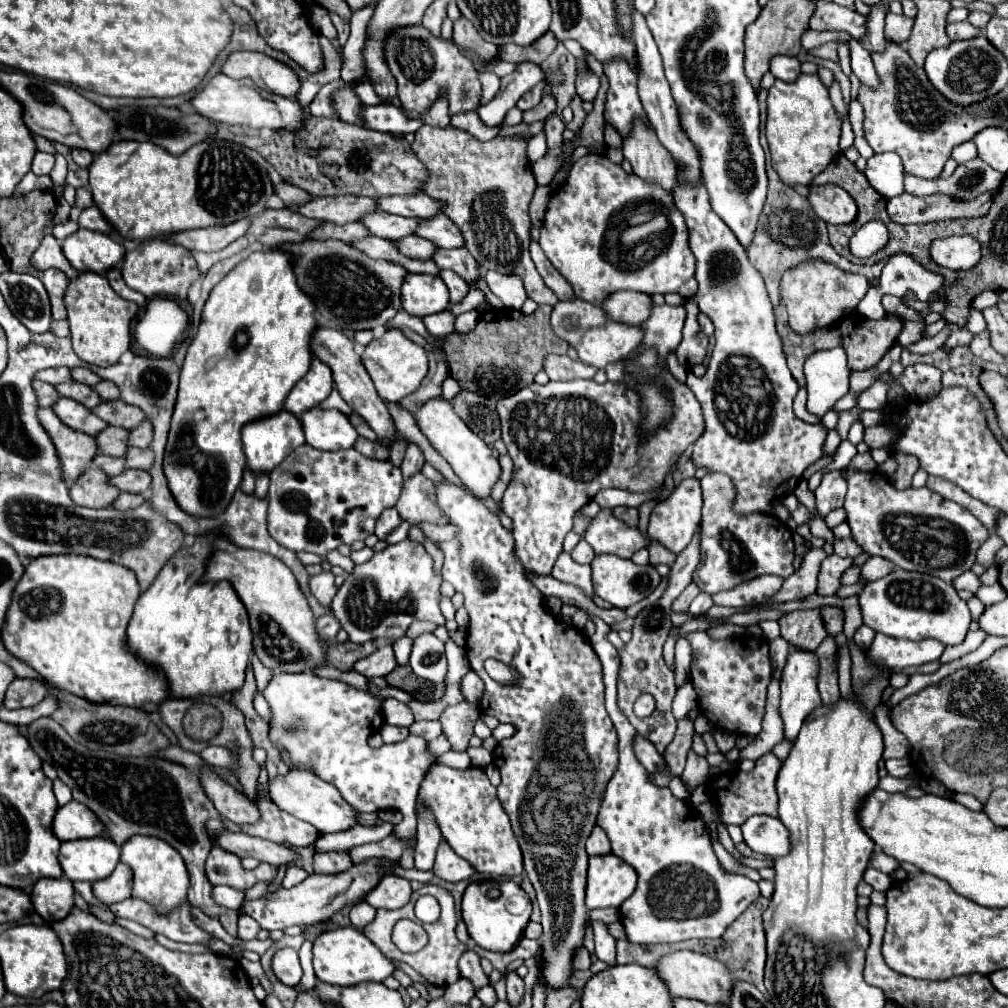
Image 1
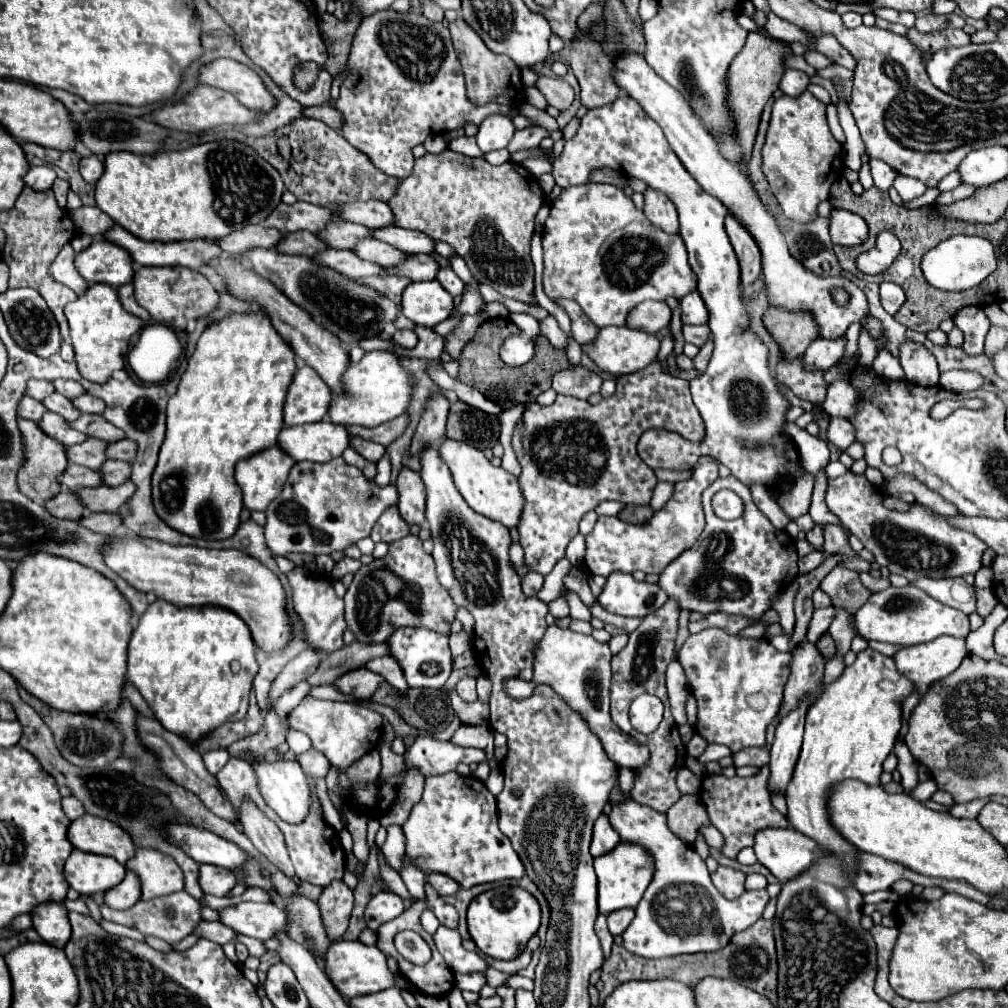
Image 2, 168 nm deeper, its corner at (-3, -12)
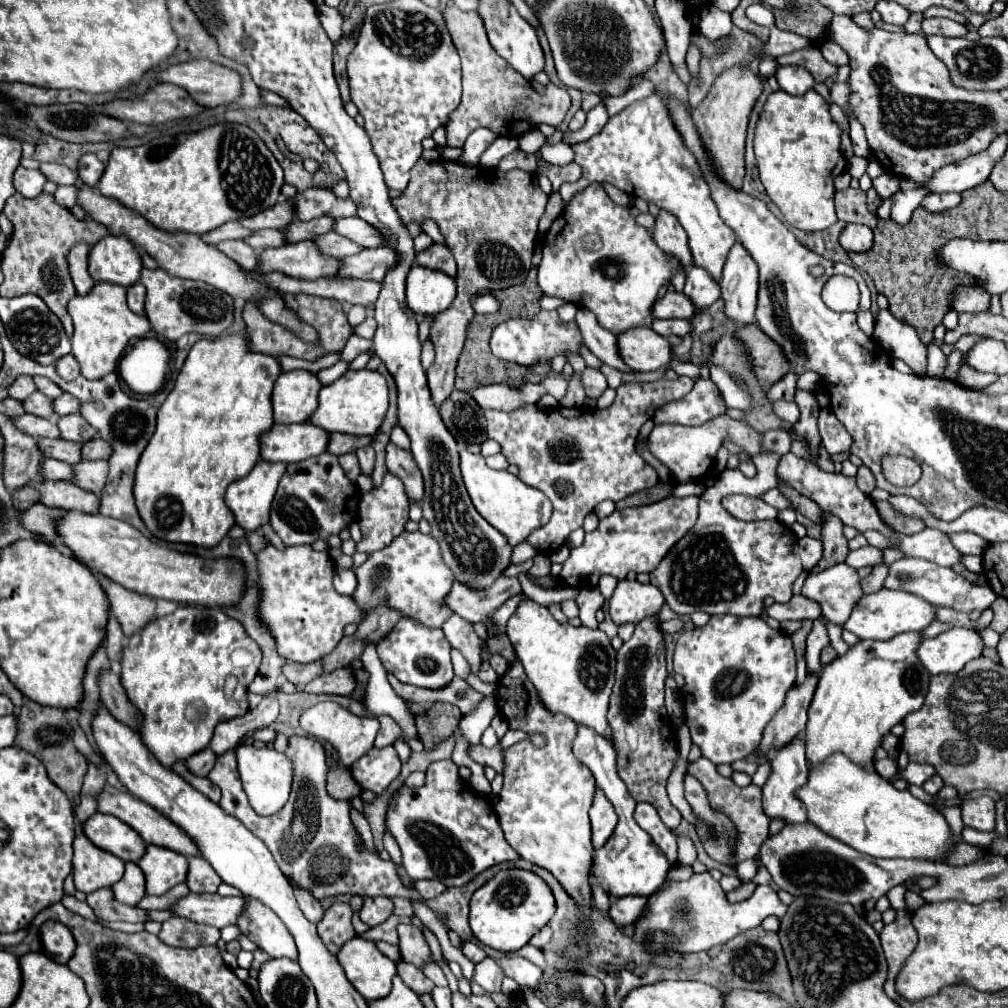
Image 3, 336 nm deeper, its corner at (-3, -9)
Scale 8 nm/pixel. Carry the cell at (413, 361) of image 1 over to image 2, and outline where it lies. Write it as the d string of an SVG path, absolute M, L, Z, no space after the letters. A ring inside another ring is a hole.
M375 350L361 358L361 362L351 364L351 368L345 370L345 376L341 376L343 386L341 394L333 394L333 400L329 404L329 418L337 426L365 426L375 428L379 424L385 424L397 416L401 416L407 410L407 404L411 400L411 376L405 368L399 366L399 360L393 356L393 352Z

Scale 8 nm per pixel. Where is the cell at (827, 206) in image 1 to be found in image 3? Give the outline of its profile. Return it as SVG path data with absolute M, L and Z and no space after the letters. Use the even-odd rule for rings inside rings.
M847 223L839 235L839 243L845 251L867 251L873 245L873 231L861 223Z

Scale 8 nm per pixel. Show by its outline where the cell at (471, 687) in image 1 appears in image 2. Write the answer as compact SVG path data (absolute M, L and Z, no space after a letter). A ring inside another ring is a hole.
M481 674L477 678L477 694L479 694L479 700L487 702L489 700L489 694L491 694L491 684L489 684L489 678L485 674Z

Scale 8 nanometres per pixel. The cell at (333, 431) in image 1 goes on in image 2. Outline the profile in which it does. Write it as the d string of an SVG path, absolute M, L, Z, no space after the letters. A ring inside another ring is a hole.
M327 420L283 428L277 446L295 462L325 462L343 454L349 446L349 434L343 426Z

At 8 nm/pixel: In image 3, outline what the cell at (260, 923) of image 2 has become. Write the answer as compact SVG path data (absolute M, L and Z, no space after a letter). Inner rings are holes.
M189 893L187 897L179 899L171 909L177 917L191 919L201 925L211 925L217 929L237 925L241 913L247 907L245 897L221 897L217 893Z

